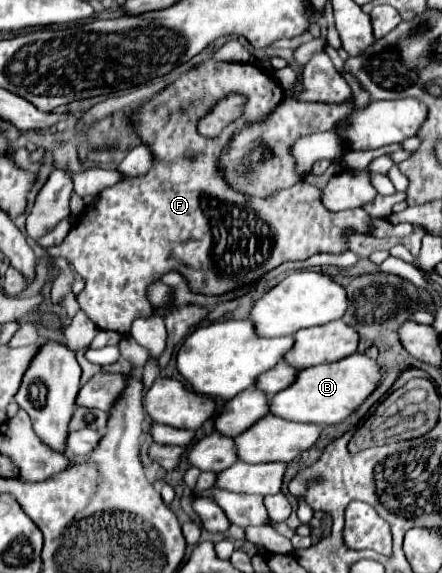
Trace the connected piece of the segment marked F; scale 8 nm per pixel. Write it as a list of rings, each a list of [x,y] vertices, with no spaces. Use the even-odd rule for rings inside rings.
[[[209,59],[209,61],[201,63],[201,65],[197,65],[195,69],[187,71],[185,75],[181,75],[181,77],[179,77],[177,81],[173,81],[163,93],[151,97],[151,99],[145,103],[145,107],[141,109],[141,113],[139,113],[139,117],[137,117],[137,131],[139,131],[143,143],[147,143],[147,147],[151,147],[151,151],[153,151],[153,155],[155,155],[155,165],[153,165],[153,169],[151,169],[147,175],[141,175],[141,177],[135,177],[135,179],[133,179],[133,177],[131,177],[131,179],[127,177],[127,179],[123,179],[121,183],[103,189],[103,191],[99,193],[97,201],[83,213],[85,217],[81,215],[81,217],[75,221],[75,225],[71,227],[69,235],[65,237],[65,241],[61,241],[61,245],[55,245],[55,247],[49,247],[49,249],[47,249],[47,253],[49,253],[51,257],[63,257],[63,259],[67,259],[67,261],[73,265],[73,269],[85,279],[85,287],[83,287],[83,291],[77,295],[77,301],[79,301],[81,309],[97,323],[99,329],[109,329],[109,331],[117,331],[117,333],[121,333],[121,335],[129,335],[131,323],[133,323],[135,319],[139,319],[139,317],[149,317],[149,315],[155,313],[155,307],[153,307],[153,303],[151,303],[149,297],[147,297],[147,289],[149,289],[151,283],[159,281],[159,279],[161,279],[165,273],[169,273],[169,271],[181,273],[181,275],[187,279],[189,289],[191,289],[193,293],[215,295],[215,297],[217,297],[217,295],[225,295],[225,293],[229,293],[229,291],[235,291],[235,289],[241,289],[241,287],[251,285],[253,281],[261,279],[265,273],[273,271],[275,267],[279,267],[279,265],[285,263],[285,261],[303,261],[303,259],[307,259],[307,257],[311,257],[311,255],[315,255],[315,253],[345,253],[345,251],[347,251],[347,239],[345,239],[345,233],[347,233],[347,231],[355,231],[355,233],[363,233],[363,235],[371,235],[371,237],[407,237],[407,235],[411,235],[413,225],[409,225],[409,223],[397,223],[397,225],[393,225],[393,223],[389,223],[387,219],[371,217],[371,215],[369,215],[367,211],[363,211],[363,209],[345,211],[345,213],[329,213],[329,211],[323,207],[323,203],[321,203],[321,189],[309,187],[305,181],[299,181],[299,183],[295,183],[295,185],[289,187],[289,189],[281,189],[281,191],[273,193],[273,195],[267,197],[267,199],[247,197],[247,195],[239,193],[237,189],[233,189],[233,187],[225,181],[223,169],[217,169],[217,157],[221,155],[221,149],[223,149],[223,147],[233,139],[233,135],[239,133],[247,123],[257,123],[257,121],[260,120],[265,121],[264,118],[279,105],[279,97],[277,97],[277,93],[275,93],[275,91],[279,91],[279,89],[275,89],[275,85],[279,84],[273,78],[273,75],[271,75],[271,73],[265,73],[265,71],[259,69],[255,63],[221,63],[221,61]],[[231,91],[243,93],[243,95],[247,97],[243,117],[241,117],[237,123],[231,123],[217,139],[205,139],[205,137],[201,137],[199,131],[197,131],[197,121],[217,103],[217,99],[221,99],[221,95],[227,95],[227,93],[231,93]]]

